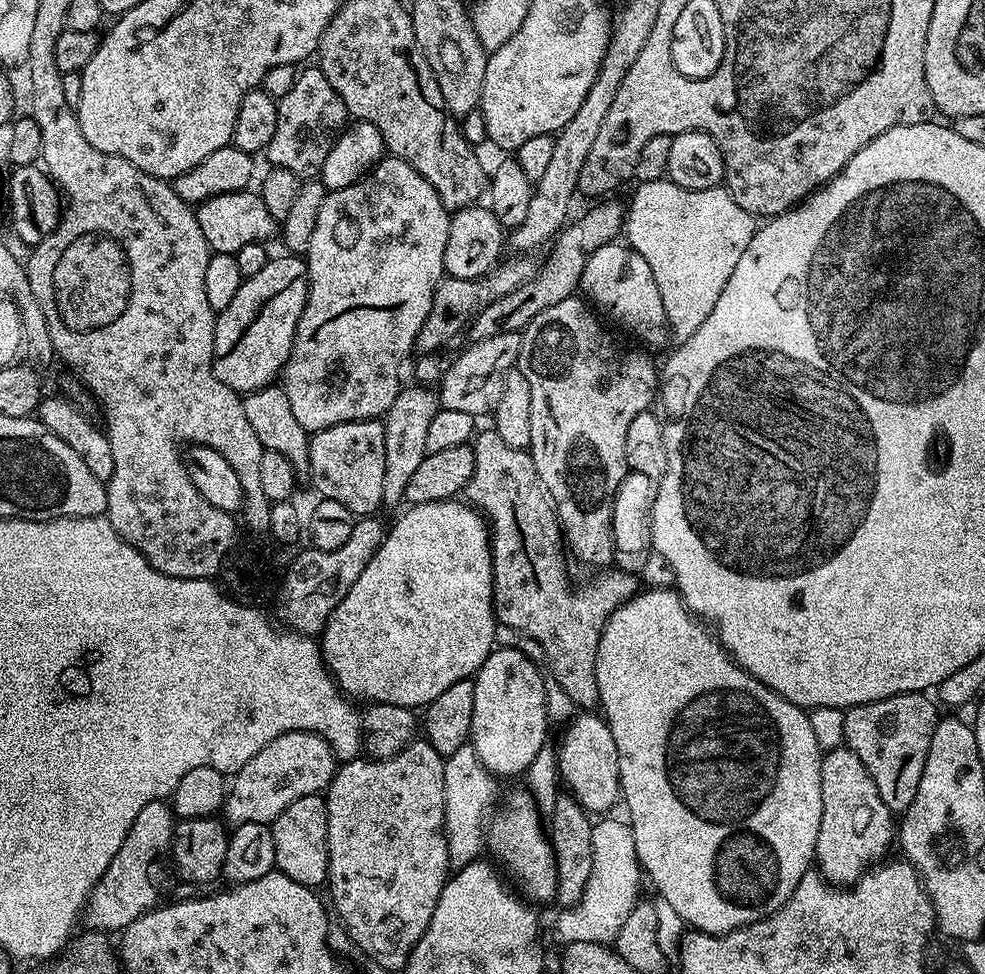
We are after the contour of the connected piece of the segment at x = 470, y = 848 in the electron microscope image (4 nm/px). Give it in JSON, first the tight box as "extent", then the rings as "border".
{"extent":[443,744,498,859],"border":[[[470,744],[459,747],[448,756],[443,766],[444,830],[447,834],[447,852],[464,848],[477,859],[484,846],[490,808],[498,796],[497,779],[482,766],[477,752]]]}

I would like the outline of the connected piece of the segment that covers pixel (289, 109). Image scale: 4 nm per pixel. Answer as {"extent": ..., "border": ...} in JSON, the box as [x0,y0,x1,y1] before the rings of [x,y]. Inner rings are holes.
{"extent":[266,66,350,178],"border":[[[312,66],[296,77],[294,86],[276,105],[278,127],[274,129],[274,138],[270,138],[266,149],[268,164],[273,168],[285,168],[301,178],[319,177],[326,162],[326,154],[334,146],[349,123],[350,117],[342,98],[330,86],[330,78],[322,74],[318,66]]]}

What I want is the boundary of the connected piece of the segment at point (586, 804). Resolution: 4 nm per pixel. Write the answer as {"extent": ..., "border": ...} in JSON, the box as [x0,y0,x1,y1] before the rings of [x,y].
{"extent":[556,710,621,814],"border":[[[584,710],[572,716],[568,720],[564,732],[564,737],[559,738],[556,749],[558,780],[573,798],[584,807],[584,811],[589,814],[608,814],[615,806],[616,800],[621,799],[620,791],[620,771],[618,770],[618,746],[614,746],[614,734],[610,734],[610,726],[603,715],[592,710]]]}

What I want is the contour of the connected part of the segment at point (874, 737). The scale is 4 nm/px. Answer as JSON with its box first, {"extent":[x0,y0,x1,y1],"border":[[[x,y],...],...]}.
{"extent":[844,692,938,814],"border":[[[902,692],[878,702],[859,704],[844,713],[844,744],[862,758],[862,766],[874,778],[882,802],[894,814],[908,811],[926,766],[926,754],[938,723],[936,708],[924,692]]]}

